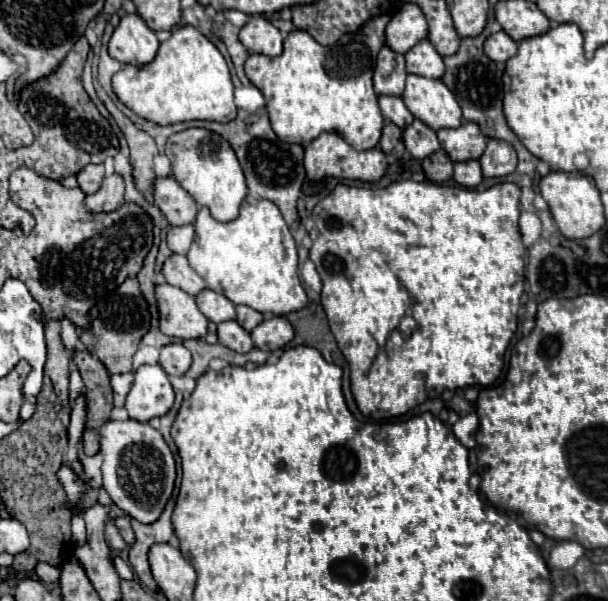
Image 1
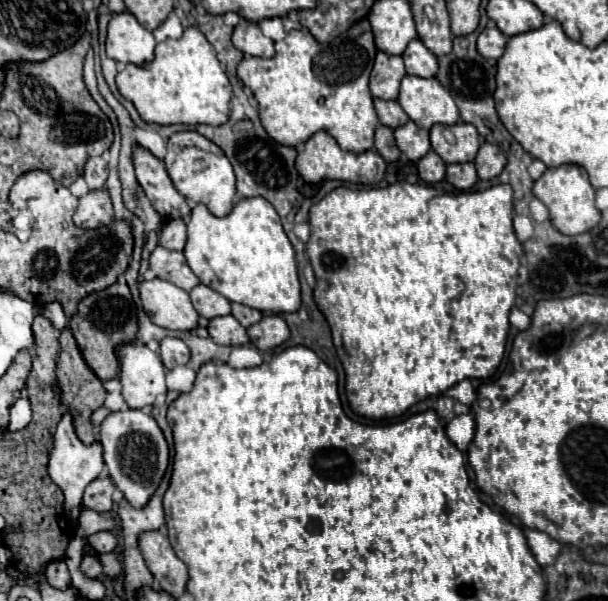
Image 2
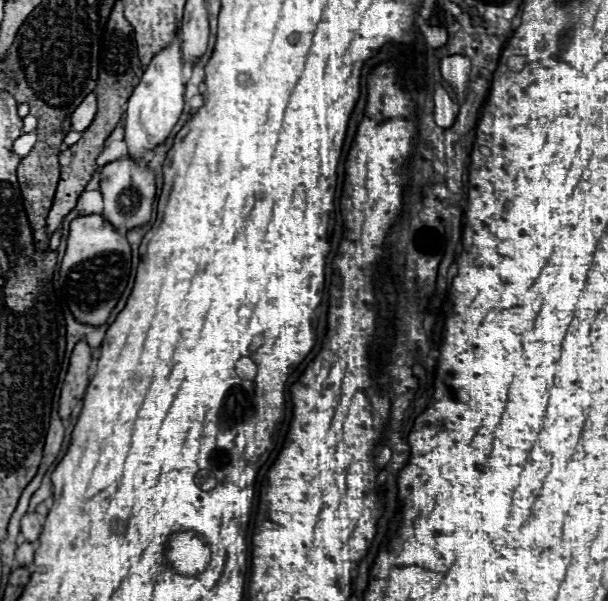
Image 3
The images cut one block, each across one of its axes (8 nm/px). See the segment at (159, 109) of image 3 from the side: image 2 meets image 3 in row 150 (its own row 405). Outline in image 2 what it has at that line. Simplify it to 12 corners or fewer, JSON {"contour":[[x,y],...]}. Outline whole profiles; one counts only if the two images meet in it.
{"contour":[[130,342],[116,350],[130,408],[166,394],[158,352]]}

